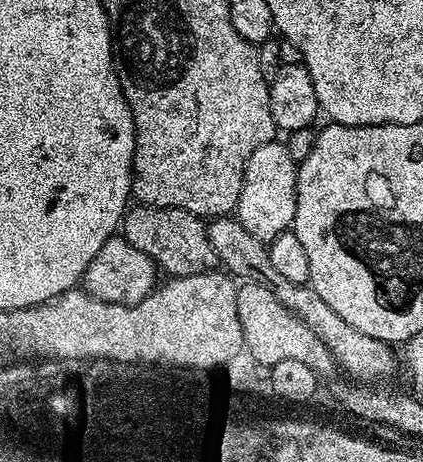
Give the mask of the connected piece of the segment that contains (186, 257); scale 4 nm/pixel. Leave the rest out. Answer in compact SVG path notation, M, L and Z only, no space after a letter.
M134 205L123 219L123 237L169 276L207 274L219 266L206 223L183 208Z

